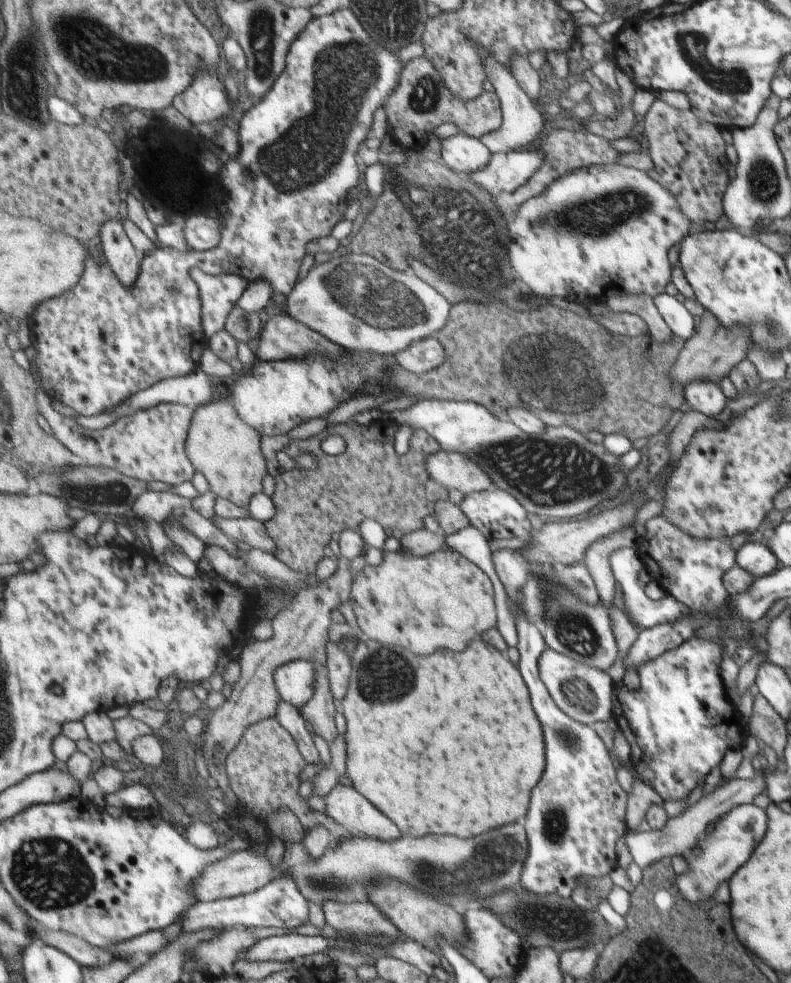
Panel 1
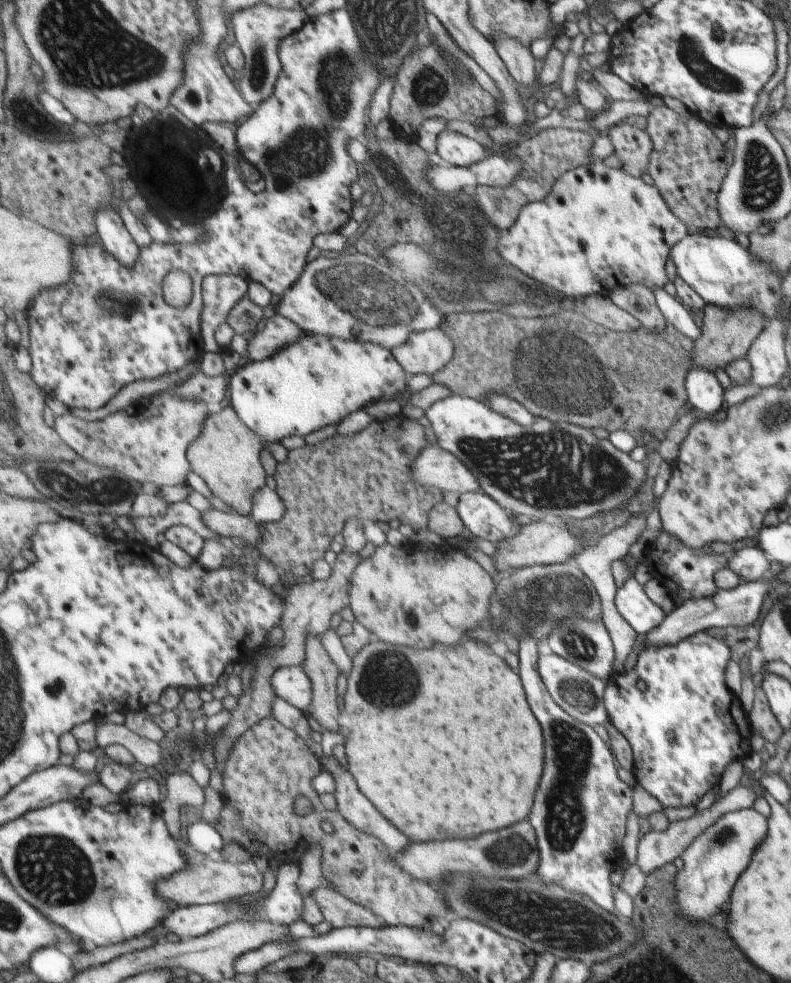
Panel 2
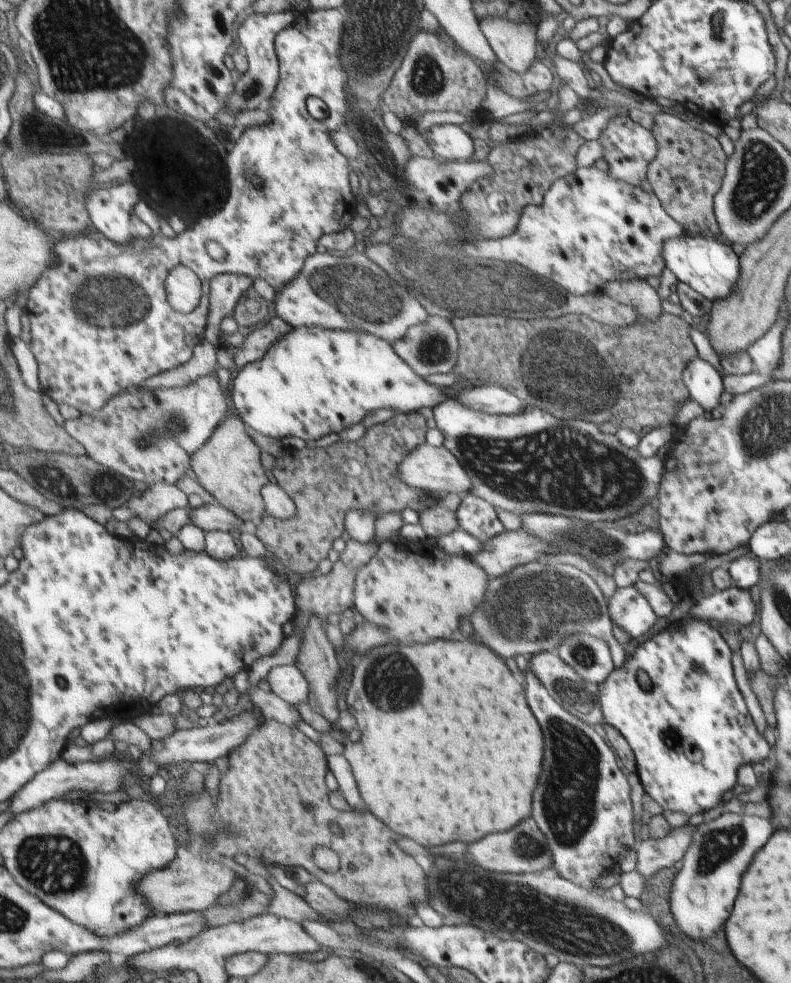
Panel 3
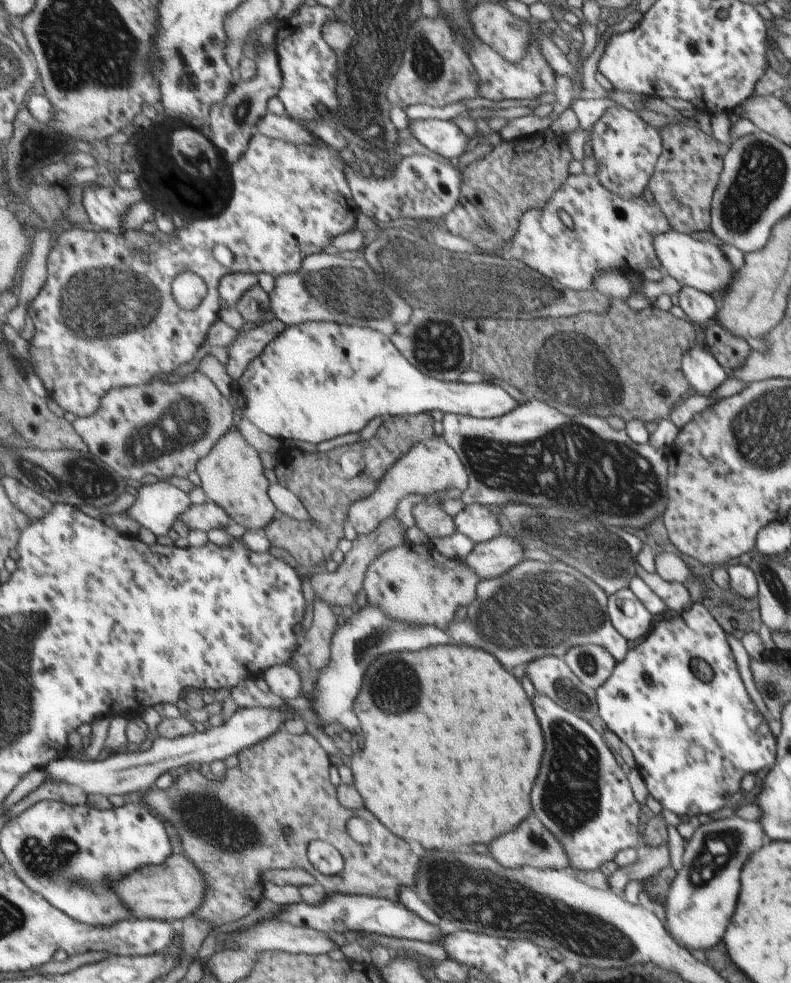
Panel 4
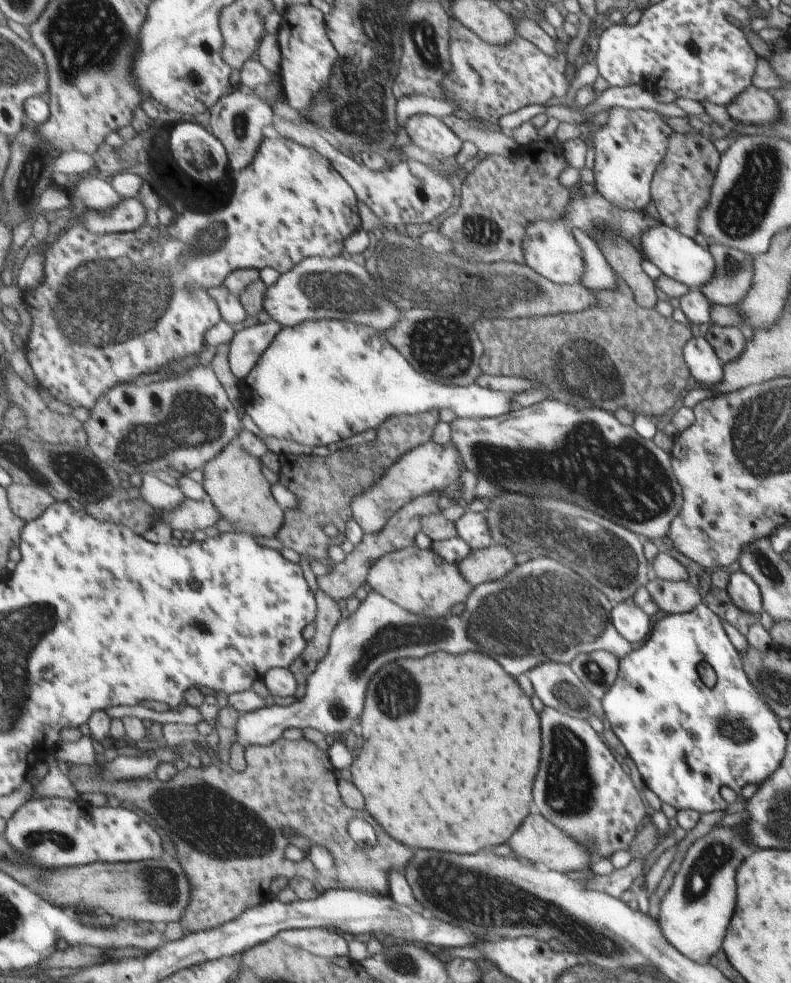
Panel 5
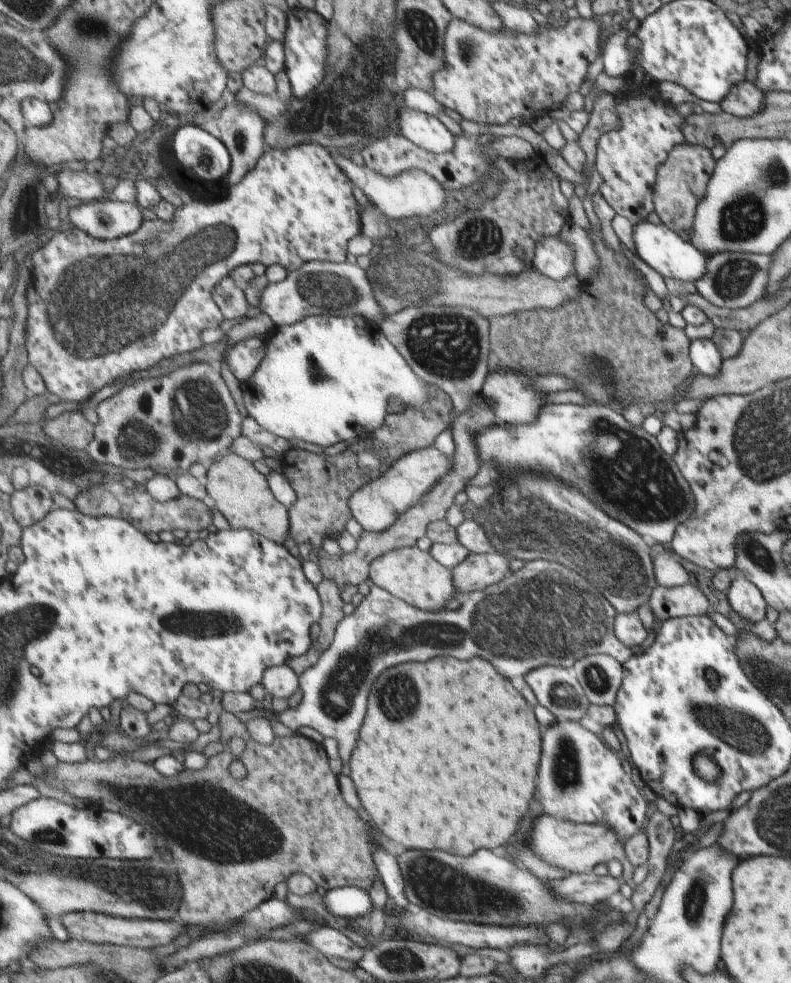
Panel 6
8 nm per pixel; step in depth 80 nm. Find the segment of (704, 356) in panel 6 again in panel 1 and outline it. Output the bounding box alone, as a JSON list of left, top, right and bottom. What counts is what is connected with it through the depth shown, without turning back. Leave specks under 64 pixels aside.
[684,380,728,419]

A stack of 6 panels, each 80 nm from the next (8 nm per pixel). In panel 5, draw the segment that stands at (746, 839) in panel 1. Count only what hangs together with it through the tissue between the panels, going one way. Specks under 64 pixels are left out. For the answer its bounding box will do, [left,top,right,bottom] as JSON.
[658,826,756,964]

